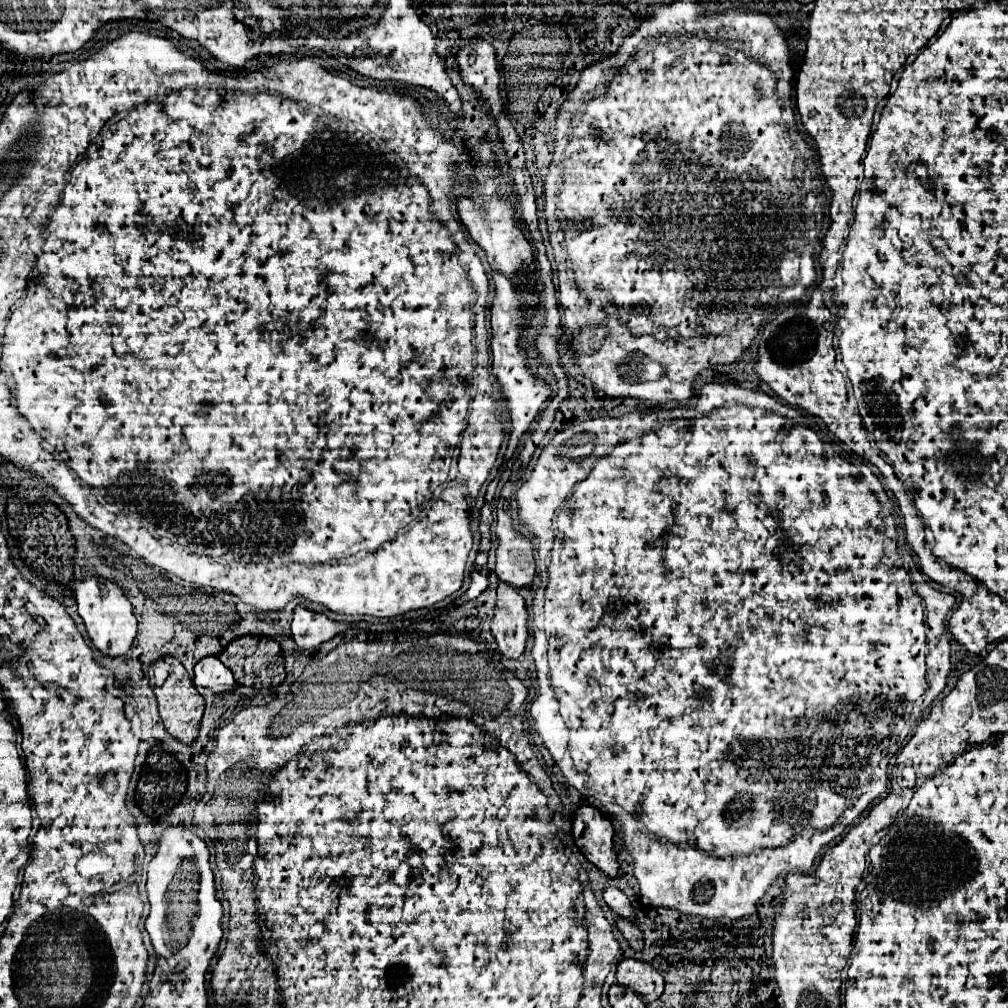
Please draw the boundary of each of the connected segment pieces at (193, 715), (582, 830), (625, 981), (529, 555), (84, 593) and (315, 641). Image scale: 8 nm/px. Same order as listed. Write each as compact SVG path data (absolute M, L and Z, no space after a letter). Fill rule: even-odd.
M165 655L165 657L159 657L151 667L149 667L149 685L159 701L159 715L165 723L165 729L181 739L183 743L191 743L197 733L199 733L199 723L201 723L201 717L203 717L203 709L205 709L205 699L197 693L195 685L193 685L193 679L189 677L189 673L185 671L185 667L181 665L181 661L177 657L171 657L171 655Z
M579 807L573 815L573 839L583 855L605 875L619 875L619 863L613 853L613 825L593 807Z
M623 959L617 963L617 983L643 995L647 1003L663 993L661 973L653 965L637 959Z
M499 509L496 514L495 534L499 539L496 551L495 573L500 581L513 587L525 587L535 573L533 545L519 531L513 529L509 513Z
M85 577L85 579L75 579L71 583L73 591L75 591L75 601L79 607L79 615L85 621L89 639L93 641L93 645L109 657L119 657L125 655L135 639L135 631L137 631L137 619L133 615L133 607L129 597L123 593L123 589L115 583L109 581L105 577Z
M297 605L293 611L291 635L301 649L317 649L321 643L329 641L337 633L343 633L347 623L329 619L323 613L315 613L303 605Z

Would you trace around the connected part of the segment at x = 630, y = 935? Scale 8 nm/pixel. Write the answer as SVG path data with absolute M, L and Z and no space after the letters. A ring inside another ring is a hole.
M617 917L617 929L623 933L623 937L635 951L643 949L643 933L635 921L623 921L623 917Z

